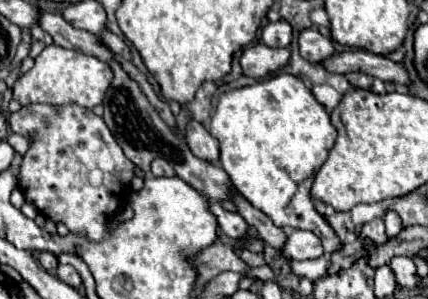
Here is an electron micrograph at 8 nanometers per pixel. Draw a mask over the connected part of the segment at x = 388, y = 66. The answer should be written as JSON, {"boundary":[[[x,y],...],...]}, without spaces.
{"boundary":[[[367,50],[335,54],[327,62],[323,62],[323,68],[327,68],[329,72],[337,72],[337,74],[363,72],[363,74],[369,74],[383,82],[391,82],[397,88],[411,88],[411,78],[407,74],[405,64],[393,62],[385,56],[379,56],[379,54],[373,54]]]}

